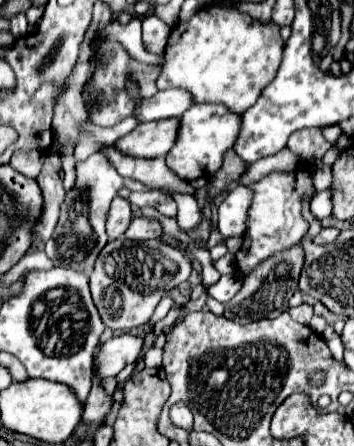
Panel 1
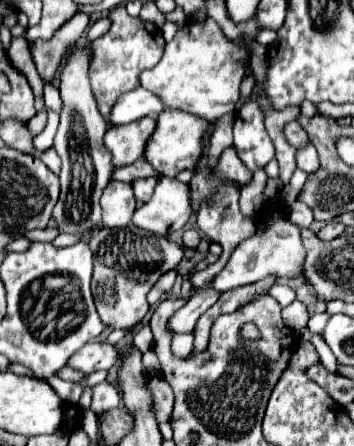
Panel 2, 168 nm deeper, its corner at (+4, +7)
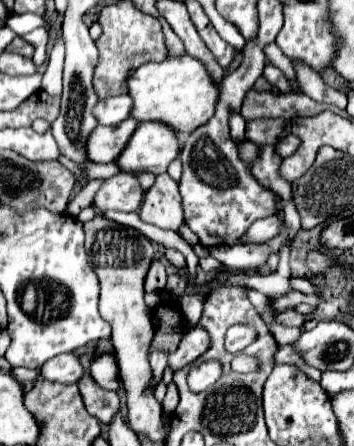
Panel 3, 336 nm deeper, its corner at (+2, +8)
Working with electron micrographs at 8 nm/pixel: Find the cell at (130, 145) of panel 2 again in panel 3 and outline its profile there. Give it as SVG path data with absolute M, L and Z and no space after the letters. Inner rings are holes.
M129 118L117 126L99 126L89 136L89 160L91 162L115 162L125 150L129 138L133 136L139 120Z

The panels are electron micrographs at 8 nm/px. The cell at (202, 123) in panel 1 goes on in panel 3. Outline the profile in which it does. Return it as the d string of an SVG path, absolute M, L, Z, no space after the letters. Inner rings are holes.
M141 122L117 164L125 172L153 172L159 176L179 154L181 142L173 128L163 122Z

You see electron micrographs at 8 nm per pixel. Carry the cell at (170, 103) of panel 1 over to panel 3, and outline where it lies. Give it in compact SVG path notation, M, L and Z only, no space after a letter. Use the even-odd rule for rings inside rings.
M121 94L121 96L113 96L109 100L99 100L95 114L97 114L97 122L103 126L117 126L123 120L127 120L133 112L133 100L129 94Z

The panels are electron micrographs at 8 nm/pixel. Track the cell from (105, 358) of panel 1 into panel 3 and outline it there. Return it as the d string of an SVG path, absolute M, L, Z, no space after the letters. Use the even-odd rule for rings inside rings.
M75 352L55 356L53 360L47 360L41 368L41 376L53 382L61 382L61 384L77 384L85 374L87 370L83 368L79 354Z

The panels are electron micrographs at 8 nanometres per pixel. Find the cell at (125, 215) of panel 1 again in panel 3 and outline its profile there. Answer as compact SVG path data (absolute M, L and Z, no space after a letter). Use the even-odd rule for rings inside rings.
M117 174L107 178L99 192L95 194L93 206L97 210L121 210L137 212L141 206L143 190L133 174Z

